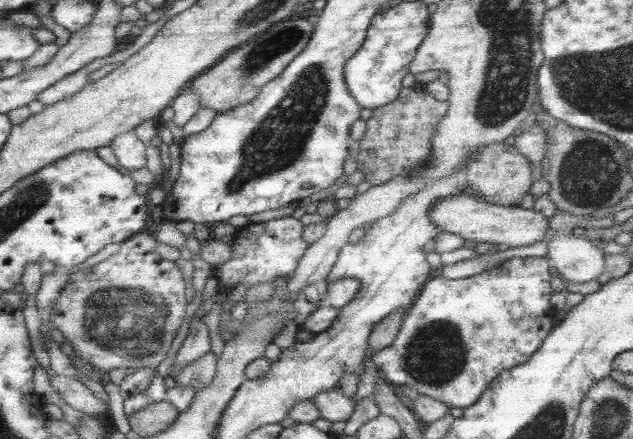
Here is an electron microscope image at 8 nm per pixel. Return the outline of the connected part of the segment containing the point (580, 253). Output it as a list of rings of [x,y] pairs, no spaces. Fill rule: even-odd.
[[[570,235],[556,236],[548,243],[548,253],[545,256],[549,262],[550,269],[555,270],[567,283],[585,284],[597,281],[605,273],[606,254],[596,247],[590,240]]]

